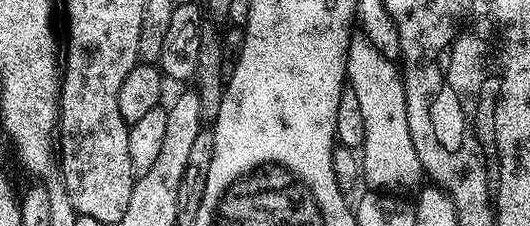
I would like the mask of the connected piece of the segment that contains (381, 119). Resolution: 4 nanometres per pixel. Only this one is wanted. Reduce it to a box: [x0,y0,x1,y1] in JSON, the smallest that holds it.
[346,32,424,192]

